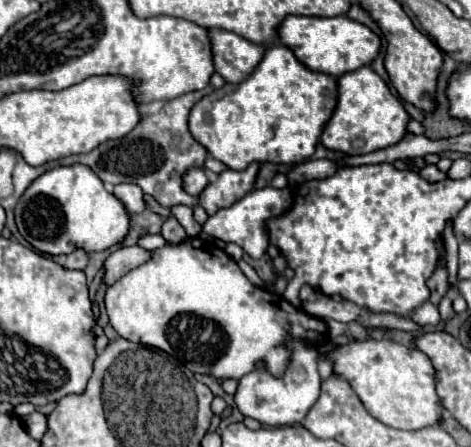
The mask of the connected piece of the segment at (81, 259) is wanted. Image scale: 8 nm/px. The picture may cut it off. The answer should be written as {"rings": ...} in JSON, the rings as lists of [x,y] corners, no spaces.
{"rings":[[[73,251],[63,261],[65,269],[85,269],[85,265],[87,265],[87,253],[85,251]]]}

